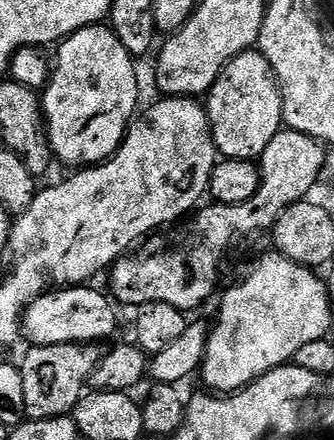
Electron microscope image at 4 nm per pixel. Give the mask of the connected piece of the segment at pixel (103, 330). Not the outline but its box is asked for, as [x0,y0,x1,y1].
[21,286,117,348]

